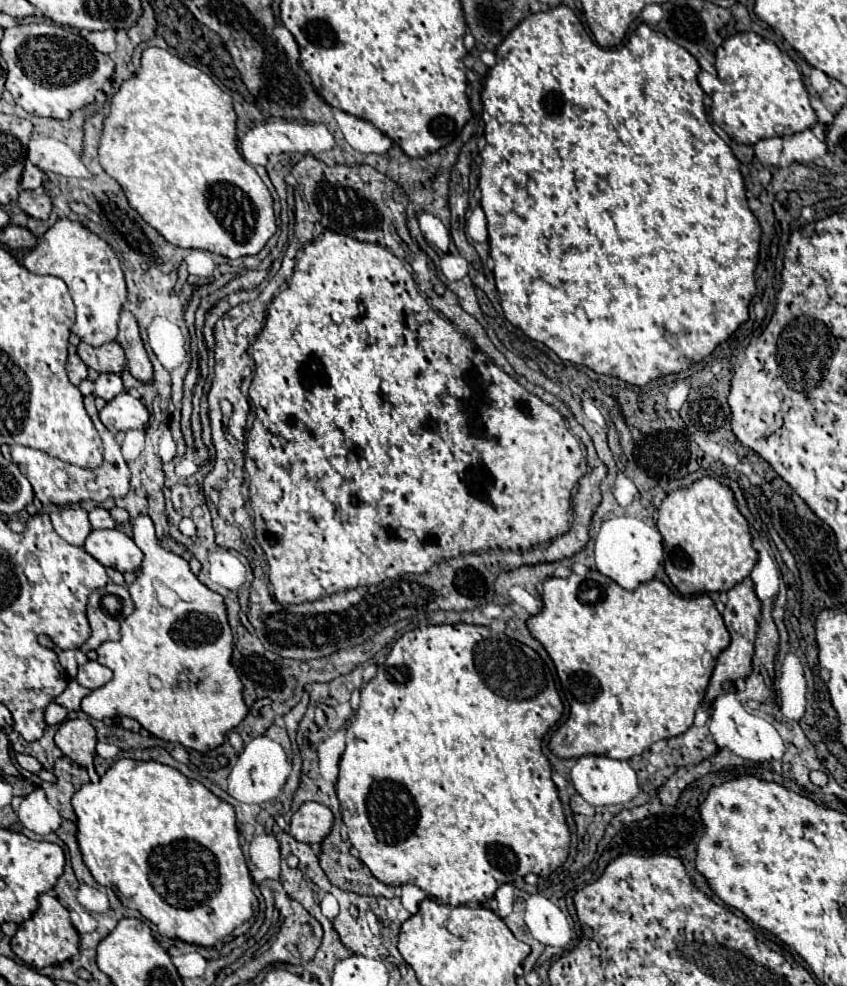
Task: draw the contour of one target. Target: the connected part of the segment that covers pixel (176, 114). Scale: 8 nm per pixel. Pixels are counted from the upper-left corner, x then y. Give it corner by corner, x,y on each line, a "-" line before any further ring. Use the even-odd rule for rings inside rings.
149,47
143,51
139,73
135,73
135,77
125,81
111,99
111,111
105,119
105,129
103,129
103,137
101,137
101,145
99,145
99,159
101,159
103,169
123,187
129,205
141,215
143,221
147,221
153,229
157,229
171,245
177,245
183,249
205,249
205,251
223,255
227,259
257,255
265,247
265,243
273,237
273,233
277,231
275,213
273,213
273,197
271,197
269,189
265,187
265,183
261,181
261,177
255,173
253,165
249,165
237,151
235,119
237,119
237,115
233,111
231,97
225,91
221,91
219,85
207,73
183,63
181,59
177,59
175,55
171,55
165,49

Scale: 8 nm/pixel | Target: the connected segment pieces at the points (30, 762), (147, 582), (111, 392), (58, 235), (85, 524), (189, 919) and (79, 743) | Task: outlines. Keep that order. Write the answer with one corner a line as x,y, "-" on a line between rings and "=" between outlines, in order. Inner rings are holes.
17,755
17,763
19,763
23,769
31,771
33,775
39,775
39,771
43,769
43,765
41,765
35,757
31,757
31,755
=
139,515
139,517
133,521
133,541
137,543
137,547
139,547
139,549
143,551
143,555
145,555
145,557
143,557
143,563
141,563
141,575
139,575
139,577
135,579
135,583
129,587
131,599
133,599
133,603
135,603
135,611
121,623
121,639
119,639
119,643
103,643
103,645
97,649
97,655
99,655
97,661
113,671
113,679
111,679
107,685
103,685
101,689
95,689
91,695
87,695
87,697
81,701
81,709
83,709
87,715
91,715
91,717
95,717
95,719
101,719
101,721
103,721
103,719
111,719
111,717
129,717
129,719
135,719
135,721
141,723
141,727
145,727
145,729
147,729
151,735
155,735
157,739
163,739
163,741
169,741
169,743
181,743
181,745
187,747
187,749
195,749
195,751
205,753
205,751
209,751
209,749
215,749
215,747
223,745
225,735
227,735
231,729
235,729
235,727
247,717
247,713
249,713
249,707
247,707
245,701
243,701
243,683
241,683
241,679
239,679
235,667
231,665
233,647
231,647
231,627
229,627
229,623
227,623
225,601
223,601
223,597
221,597
219,593
215,593
215,591
211,591
209,587
205,587
205,585
193,575
193,571
189,569
189,563
187,563
183,557
179,557
179,555
175,555
175,553
171,553
171,551
165,551
165,549
159,545
159,541
157,541
157,537
155,537
153,521
151,521
147,515
-
157,589
167,589
167,591
173,591
173,593
175,593
177,599
175,599
173,607
161,605
159,595
157,595
=
101,373
99,379
95,381
95,395
105,401
111,401
113,397
117,397
123,391
125,391
123,381
115,373
=
59,219
45,233
43,243
39,243
33,251
25,253
23,265
33,273
53,275
67,283
77,307
77,321
73,325
73,333
81,341
93,347
115,341
119,311
127,301
127,287
117,255
101,237
95,237
95,233
83,229
83,225
75,221
=
63,507
55,513
51,513
51,521
55,531
75,547
83,547
87,535
91,533
91,523
87,517
87,511
83,507
=
119,759
101,779
99,783
87,783
83,785
75,797
73,797
73,807
77,813
77,841
83,853
83,861
87,865
87,869
91,871
93,879
103,885
103,887
111,887
115,891
115,895
119,897
119,901
129,907
129,909
137,909
145,919
149,919
151,923
157,925
161,937
167,939
181,939
185,943
193,943
193,945
201,945
201,947
221,947
223,943
231,941
233,937
237,937
239,931
245,931
247,925
251,925
259,901
253,893
253,877
247,869
247,861
243,857
241,851
241,843
239,843
239,829
237,829
237,819
235,819
235,807
221,801
217,795
213,795
205,785
201,785
195,779
185,777
181,771
157,763
157,761
135,761
135,759
=
67,719
59,725
55,745
81,767
91,767
95,757
95,729
87,719

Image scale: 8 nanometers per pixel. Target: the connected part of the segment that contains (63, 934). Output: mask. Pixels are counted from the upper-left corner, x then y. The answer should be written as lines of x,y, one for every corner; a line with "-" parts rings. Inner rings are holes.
47,893
39,897
39,909
33,913
31,919
19,925
17,933
11,939
13,953
33,969
43,969
47,965
73,959
79,953
77,947
79,947
79,933
75,933
75,927
71,925
69,911
59,903
57,897
51,897

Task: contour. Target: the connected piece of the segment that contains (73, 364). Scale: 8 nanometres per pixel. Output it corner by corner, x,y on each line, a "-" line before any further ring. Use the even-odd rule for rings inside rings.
77,353
69,355
69,359
67,359
67,375
73,385
79,385
83,379
87,379
87,365
81,361
81,357

